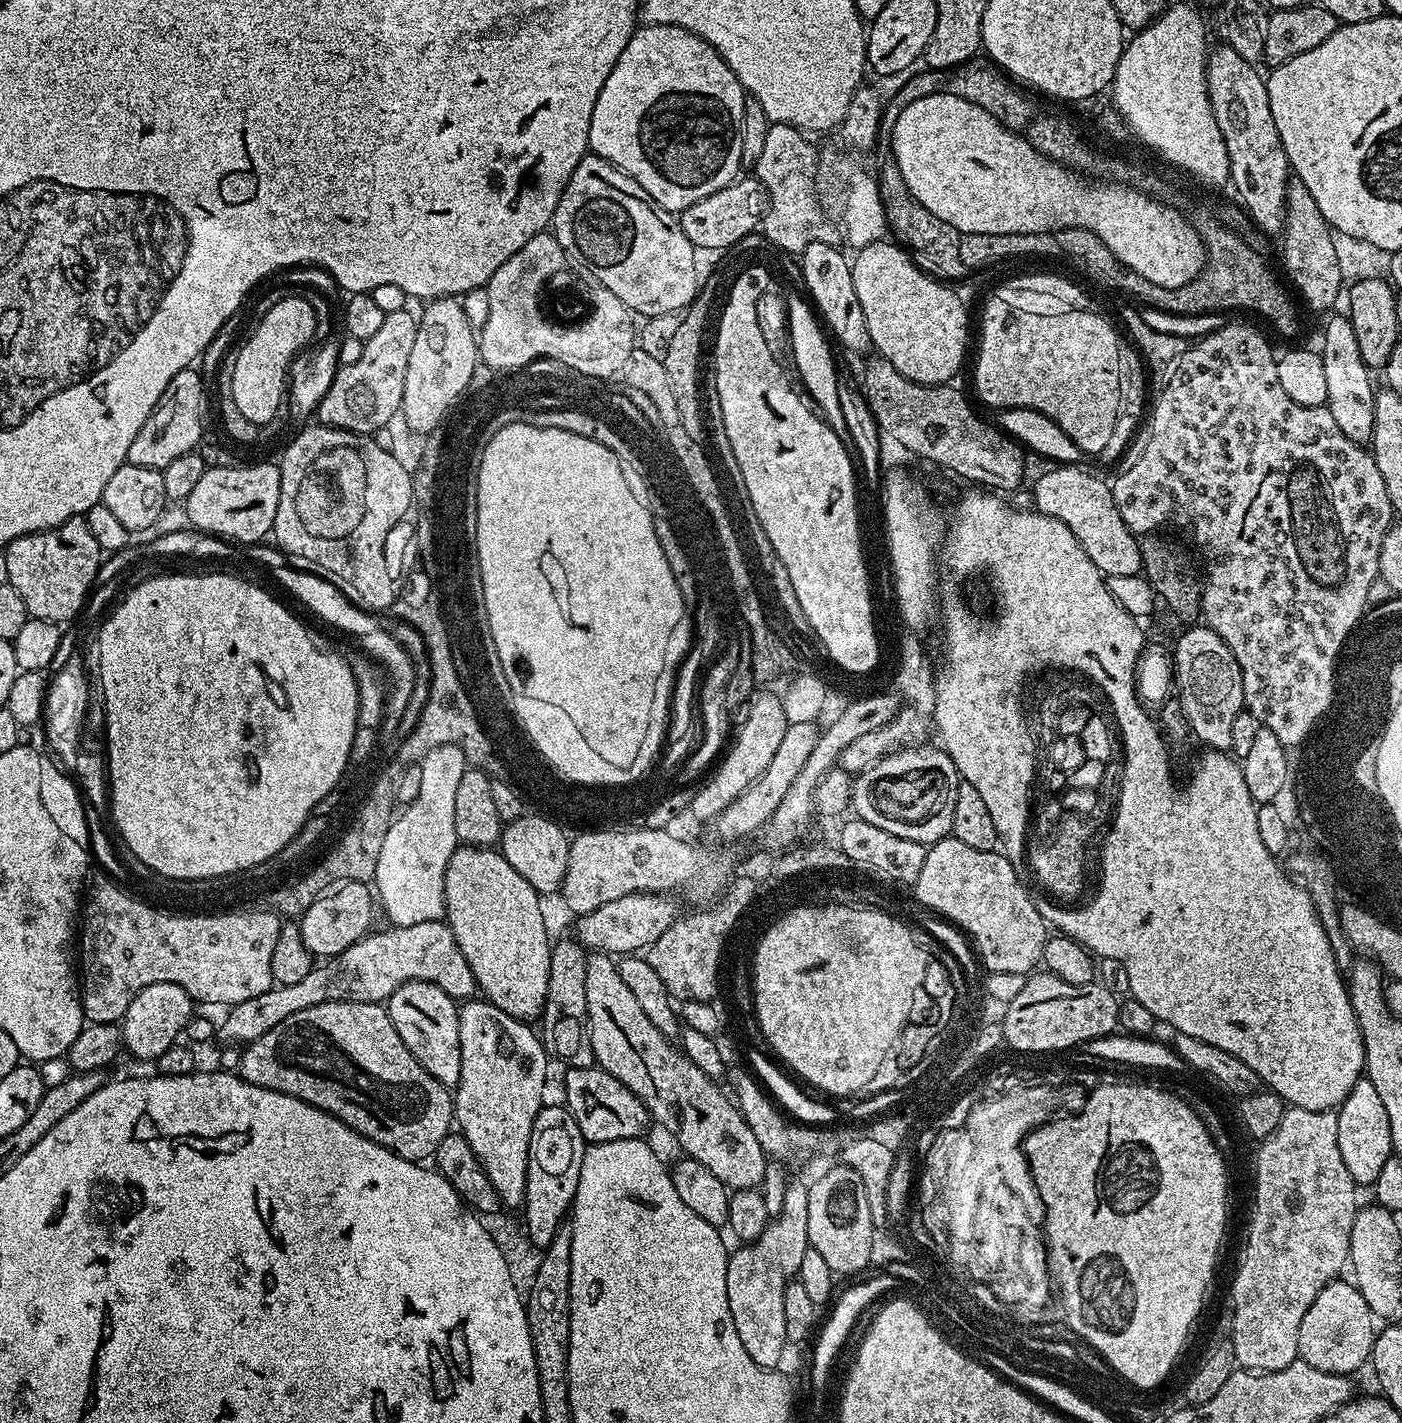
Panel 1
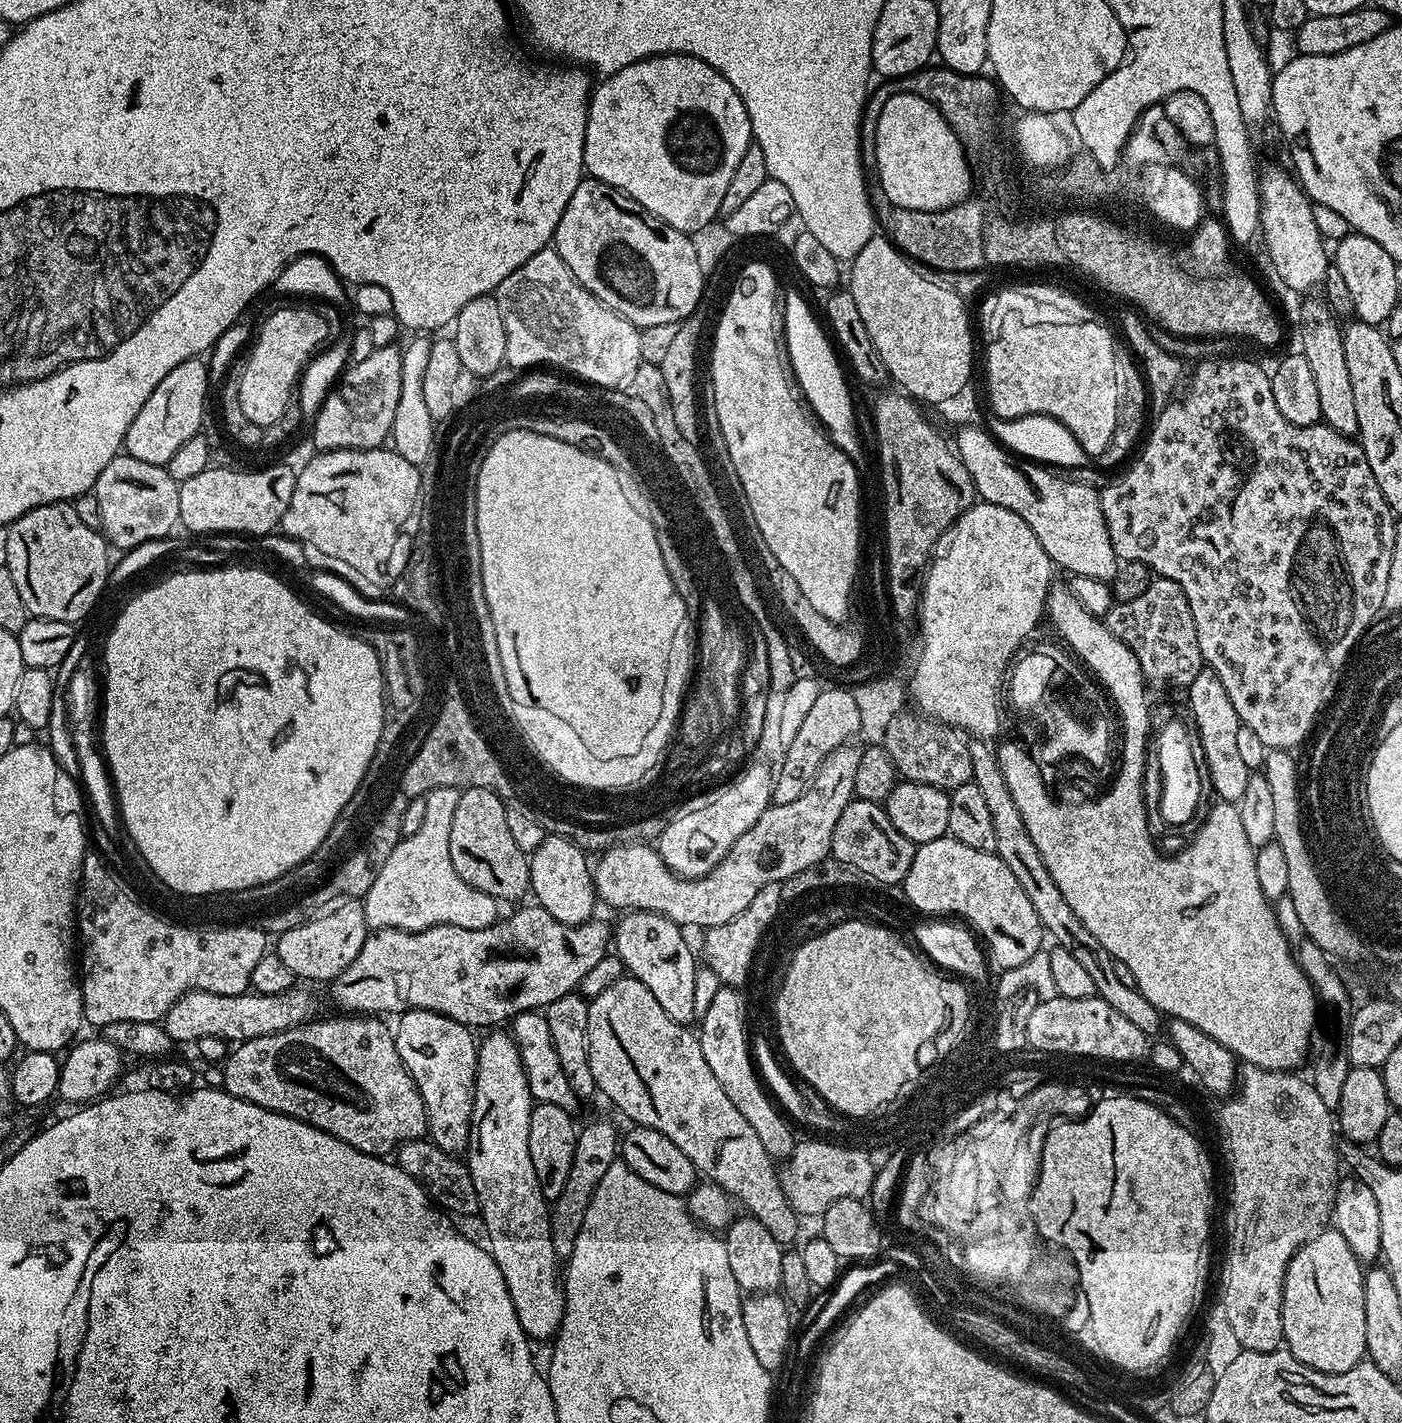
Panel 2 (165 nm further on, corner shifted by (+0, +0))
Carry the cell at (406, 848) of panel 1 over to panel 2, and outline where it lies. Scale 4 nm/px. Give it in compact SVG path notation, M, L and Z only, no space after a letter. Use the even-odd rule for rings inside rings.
M438 787L426 796L424 821L418 832L405 835L391 851L375 876L374 885L363 897L369 929L398 928L420 932L430 925L454 925L482 930L498 919L498 901L465 883L450 859L450 825L461 791Z

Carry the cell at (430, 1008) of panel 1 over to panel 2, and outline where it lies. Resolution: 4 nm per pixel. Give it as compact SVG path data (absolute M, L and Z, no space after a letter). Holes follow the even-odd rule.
M430 1010L403 1013L394 1024L398 1054L412 1073L426 1106L427 1135L442 1150L460 1154L467 1149L476 1089L476 1049L473 1029Z

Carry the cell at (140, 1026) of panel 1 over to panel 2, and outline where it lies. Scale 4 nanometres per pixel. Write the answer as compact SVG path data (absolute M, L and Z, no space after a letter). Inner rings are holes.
M293 986L288 992L258 996L249 990L241 996L214 994L213 992L188 992L163 1018L164 1029L173 1042L188 1040L195 1042L198 1038L222 1038L229 1042L239 1042L250 1038L262 1038L266 1034L278 1034L282 1030L297 1028L306 1024L317 1015L316 1000L304 986Z

